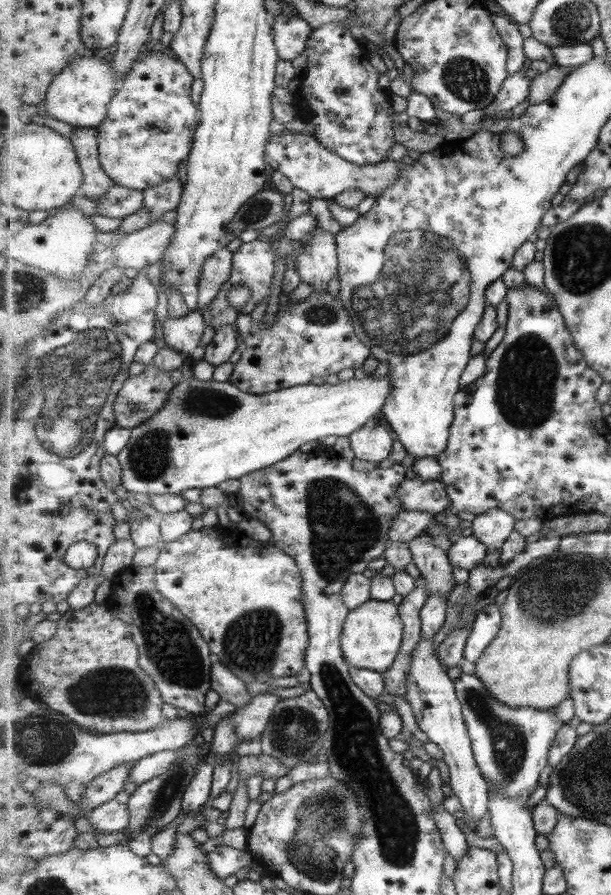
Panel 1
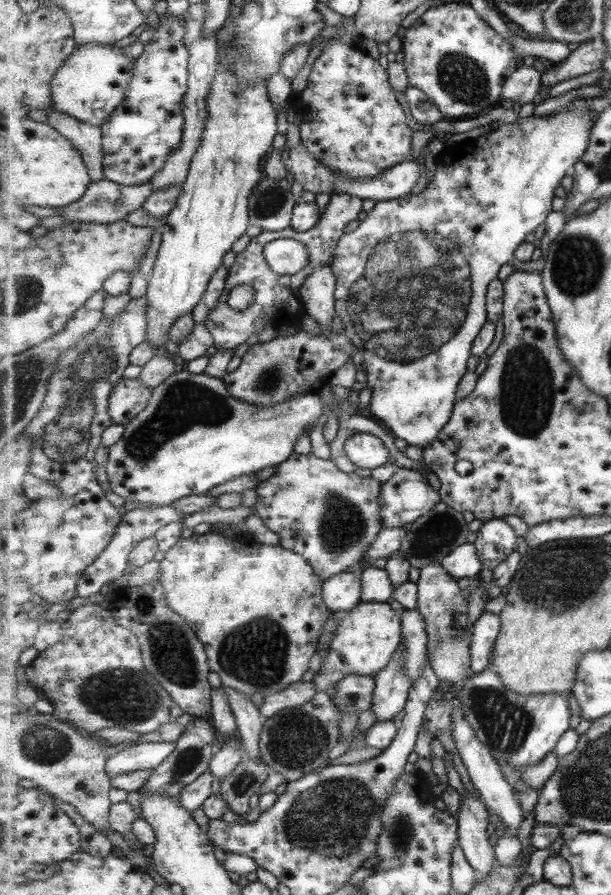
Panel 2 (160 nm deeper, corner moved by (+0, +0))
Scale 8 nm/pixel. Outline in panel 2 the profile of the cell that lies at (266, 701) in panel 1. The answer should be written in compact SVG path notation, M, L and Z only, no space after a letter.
M312 681L289 685L283 692L277 692L264 698L260 711L265 719L279 714L283 709L303 706L316 696L318 690Z

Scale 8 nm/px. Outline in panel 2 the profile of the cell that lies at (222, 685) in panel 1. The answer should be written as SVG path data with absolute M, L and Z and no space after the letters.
M223 686L223 688L227 691L226 695L229 695L230 705L236 716L241 743L246 749L246 756L260 758L260 742L266 719L260 708L257 708L248 696L228 686Z

